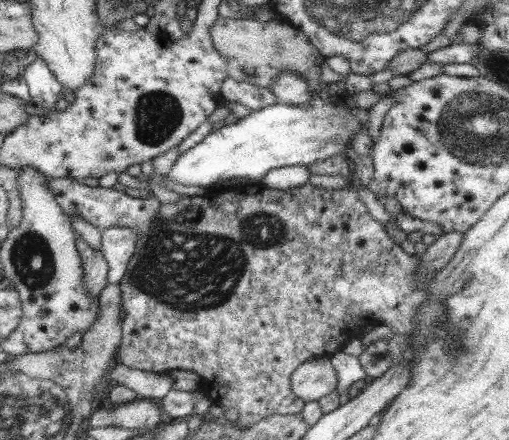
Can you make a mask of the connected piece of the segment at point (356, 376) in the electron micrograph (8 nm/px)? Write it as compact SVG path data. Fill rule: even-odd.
M341 350L331 354L329 361L336 375L337 387L335 391L338 402L343 405L349 401L347 393L349 387L354 382L362 380L365 377L365 373L356 356L343 353Z

